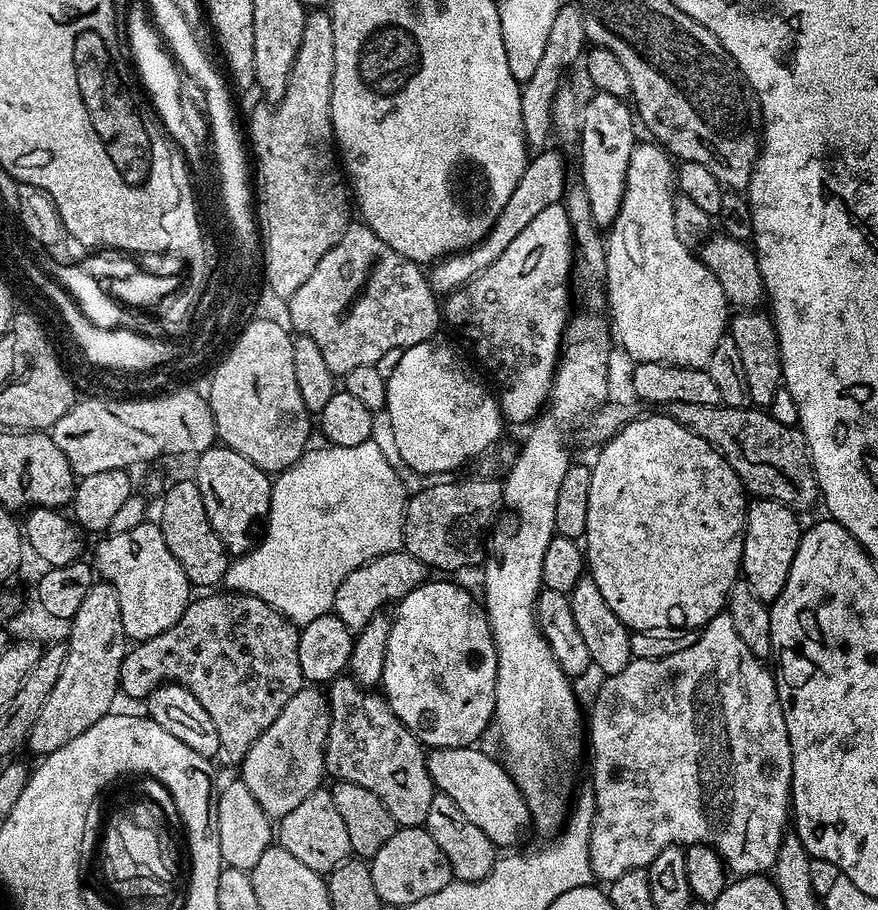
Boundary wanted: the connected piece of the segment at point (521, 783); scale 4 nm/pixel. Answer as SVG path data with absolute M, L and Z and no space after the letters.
M572 186L565 191L562 203L564 209L568 212L569 222L572 226L572 235L574 237L574 267L571 271L571 283L574 285L575 295L580 295L580 304L584 307L584 312L578 313L577 316L575 313L567 323L567 328L563 334L563 345L559 354L559 364L556 366L556 372L552 382L551 395L548 397L546 403L546 411L543 414L536 416L534 423L531 425L531 428L533 427L532 433L525 438L524 445L522 443L519 445L514 466L509 470L508 475L503 477L502 480L502 500L505 505L509 504L509 506L516 511L516 529L513 530L512 537L505 542L504 549L502 549L501 552L489 551L482 564L482 569L484 568L484 596L482 595L482 603L484 605L484 612L488 616L488 625L492 631L494 646L496 647L496 711L494 713L494 728L497 728L497 730L500 731L500 748L504 751L504 756L502 755L502 763L504 767L507 768L508 773L512 775L513 782L516 783L518 790L524 796L531 823L533 825L537 824L542 831L548 832L547 834L555 833L557 829L563 825L570 811L567 776L568 771L575 766L576 759L580 756L580 751L582 751L583 748L585 751L586 720L582 715L582 712L580 716L580 704L576 701L575 690L572 689L573 681L564 673L562 666L558 666L558 658L554 658L554 654L550 650L546 638L540 633L540 627L536 621L536 599L540 597L540 590L542 587L542 557L546 554L546 546L550 546L553 536L556 535L554 505L558 502L558 485L561 484L562 478L565 476L570 463L567 448L568 435L570 435L571 432L573 435L574 429L577 425L579 425L585 418L591 416L596 409L601 408L609 399L608 359L612 356L612 348L614 349L614 337L610 331L609 321L602 315L606 308L606 281L604 278L604 275L606 274L606 254L604 253L606 244L602 239L601 229L597 228L594 218L590 214L590 198L586 198L586 190L583 186Z

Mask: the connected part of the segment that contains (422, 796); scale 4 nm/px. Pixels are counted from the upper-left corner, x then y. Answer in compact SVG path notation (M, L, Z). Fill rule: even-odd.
M341 674L327 685L326 695L328 697L328 713L330 714L330 726L328 727L328 737L326 738L326 746L324 747L324 771L333 781L345 780L346 782L354 782L358 786L370 790L382 801L382 806L386 806L386 810L390 810L390 818L396 820L397 825L402 828L418 828L426 822L426 814L430 814L430 802L434 795L432 779L428 773L428 758L426 755L425 745L420 743L420 739L412 733L406 725L400 721L394 714L394 710L388 705L387 699L379 691L366 690L361 684L353 682L351 676Z

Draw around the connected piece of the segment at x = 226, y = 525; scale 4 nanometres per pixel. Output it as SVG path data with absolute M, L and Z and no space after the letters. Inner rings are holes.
M223 446L207 448L195 460L194 479L202 493L202 506L206 506L206 518L210 518L210 526L214 526L218 538L222 538L226 550L233 557L252 551L268 522L272 497L269 473L254 466L250 458L242 458L242 454Z

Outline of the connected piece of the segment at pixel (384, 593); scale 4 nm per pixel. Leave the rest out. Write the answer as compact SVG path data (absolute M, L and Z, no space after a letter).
M406 551L387 552L375 556L341 580L334 594L332 612L342 622L346 622L348 629L355 634L362 630L362 626L366 626L366 622L370 622L370 618L374 618L376 612L387 609L393 602L403 600L406 594L414 591L419 584L425 583L429 576L429 569L424 563Z

